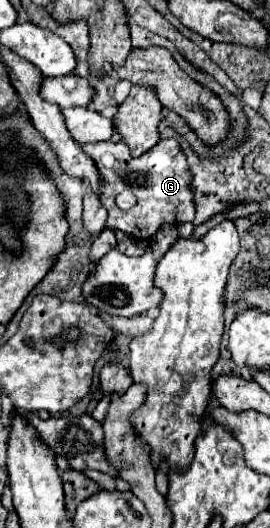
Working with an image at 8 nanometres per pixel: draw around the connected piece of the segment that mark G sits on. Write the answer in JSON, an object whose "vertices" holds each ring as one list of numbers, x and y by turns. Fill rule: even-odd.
{"vertices":[[175,138,161,140,149,152,139,158,129,154,129,146,125,142,97,142,85,144,83,150,93,158,97,170,101,172,101,204,109,210,107,226,113,230,121,230,135,240,151,240,155,232,163,224,179,226,183,222,193,222,195,202,191,194,191,170,187,158],[123,190,129,190,137,196,137,204,123,212,115,204,115,196]]}

